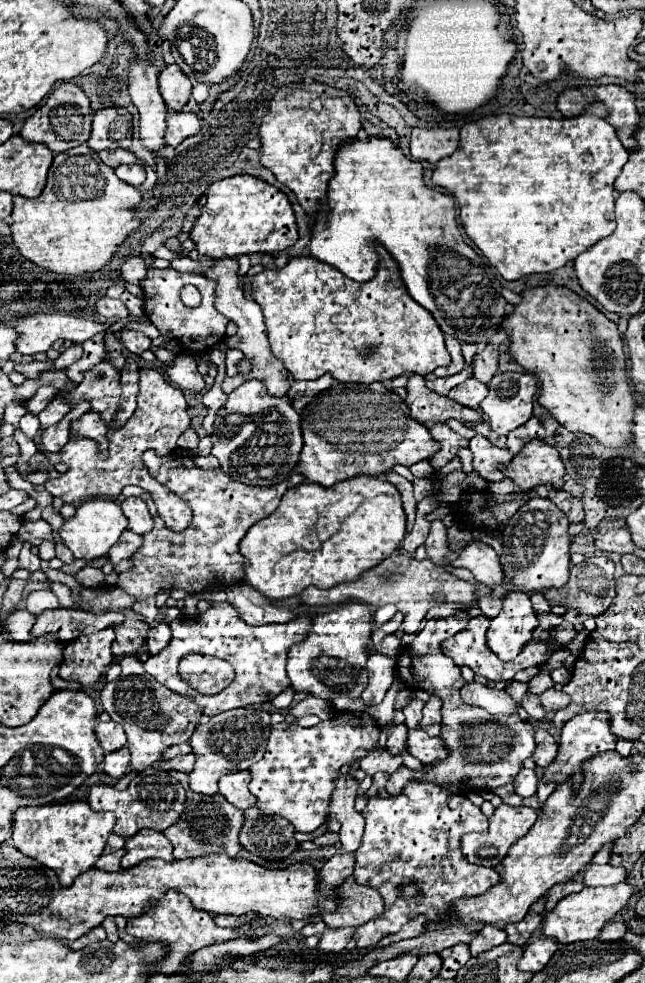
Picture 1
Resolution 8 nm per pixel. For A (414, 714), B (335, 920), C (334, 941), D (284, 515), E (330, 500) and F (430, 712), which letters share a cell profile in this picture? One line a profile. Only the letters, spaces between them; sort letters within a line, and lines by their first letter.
A
B
C
D E
F

